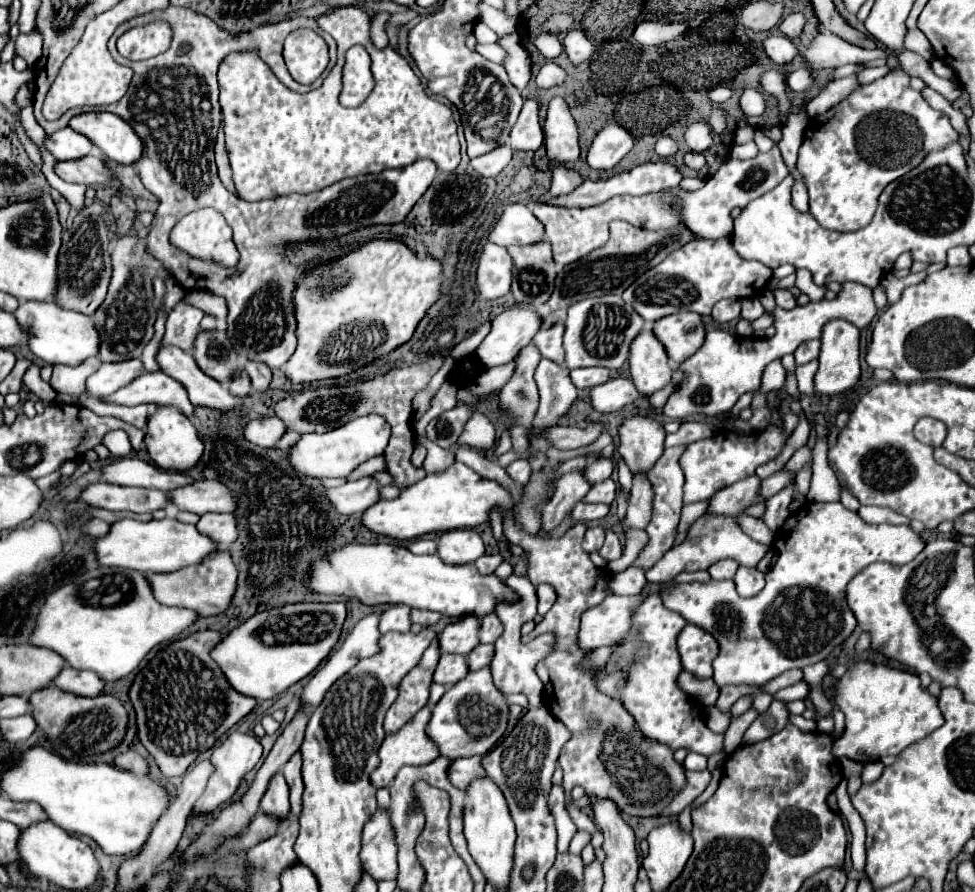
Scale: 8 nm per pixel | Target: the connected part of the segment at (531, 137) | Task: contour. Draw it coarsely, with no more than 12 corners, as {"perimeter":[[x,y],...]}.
{"perimeter":[[525,100],[511,130],[513,150],[543,144],[539,102]]}

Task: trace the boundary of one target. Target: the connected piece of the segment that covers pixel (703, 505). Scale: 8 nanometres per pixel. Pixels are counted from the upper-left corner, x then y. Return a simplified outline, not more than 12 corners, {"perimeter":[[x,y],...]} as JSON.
{"perimeter":[[709,500],[683,508],[677,544],[683,542],[687,528],[705,514]]}

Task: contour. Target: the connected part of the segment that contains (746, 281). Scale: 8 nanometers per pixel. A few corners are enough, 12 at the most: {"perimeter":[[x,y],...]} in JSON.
{"perimeter":[[731,238],[693,240],[623,292],[647,322],[711,314],[773,272]]}

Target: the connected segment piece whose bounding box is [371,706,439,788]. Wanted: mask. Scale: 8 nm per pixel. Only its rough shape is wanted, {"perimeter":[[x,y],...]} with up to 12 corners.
{"perimeter":[[421,708],[397,734],[385,736],[375,788],[389,786],[403,766],[435,760],[427,736],[431,708]]}

